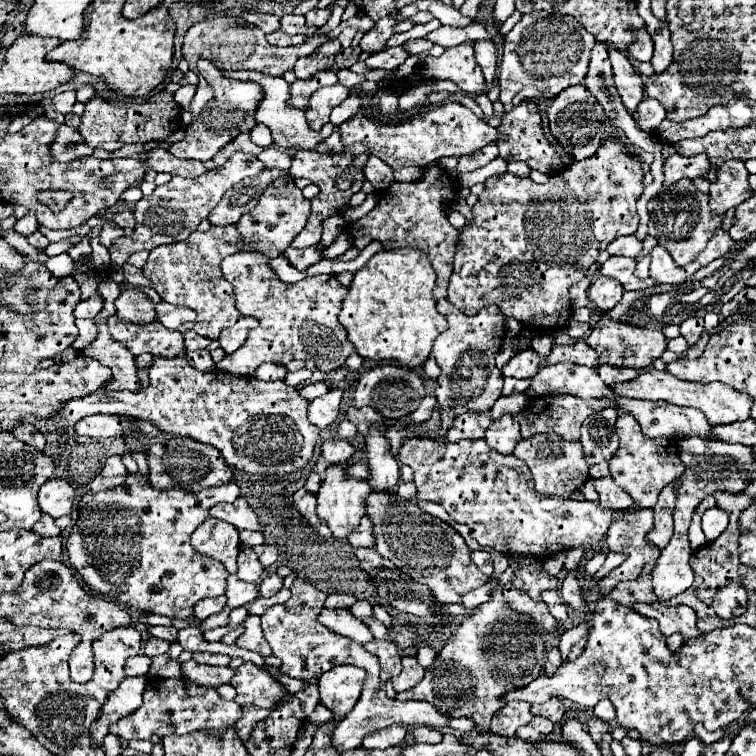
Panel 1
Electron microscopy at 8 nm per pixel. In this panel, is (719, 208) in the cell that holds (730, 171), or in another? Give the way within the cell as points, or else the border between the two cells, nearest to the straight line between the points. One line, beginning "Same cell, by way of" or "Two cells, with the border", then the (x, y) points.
Same cell, by way of (741, 179)

